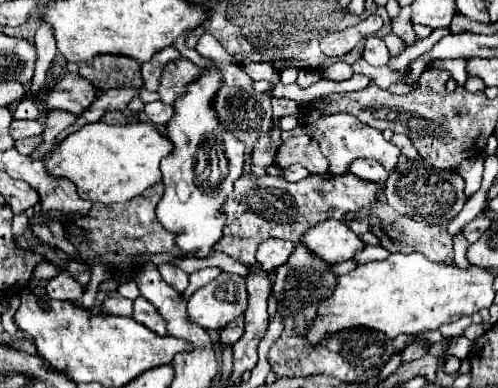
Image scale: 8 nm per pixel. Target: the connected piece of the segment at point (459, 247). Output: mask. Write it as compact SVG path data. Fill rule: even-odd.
M462 230L454 234L454 252L456 252L456 266L458 268L470 268L470 262L466 260L466 250L468 250L468 240L462 236Z

